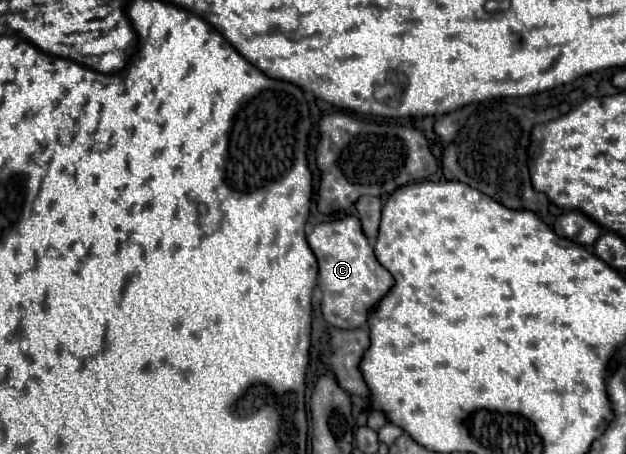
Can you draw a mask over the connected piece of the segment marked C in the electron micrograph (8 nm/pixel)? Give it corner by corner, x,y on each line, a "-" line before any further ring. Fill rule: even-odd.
345,215
335,221
319,223
307,235
307,243
319,263
319,289
323,293
323,319
337,329
357,329
367,321
367,313
393,287
391,273
379,265
373,247
361,231
355,215

